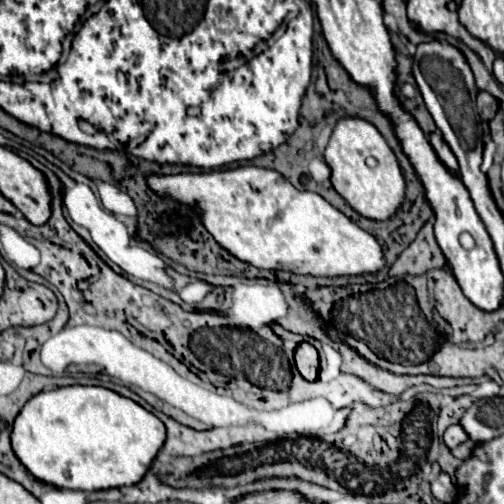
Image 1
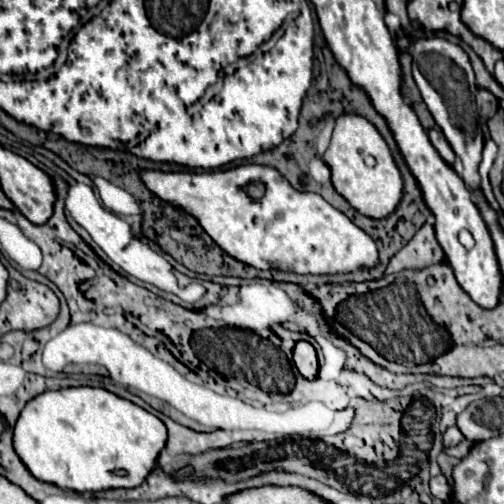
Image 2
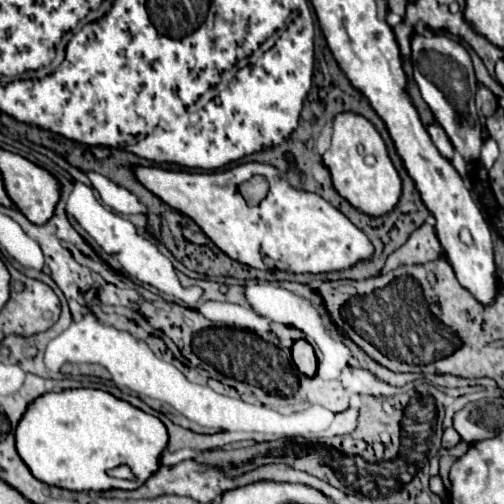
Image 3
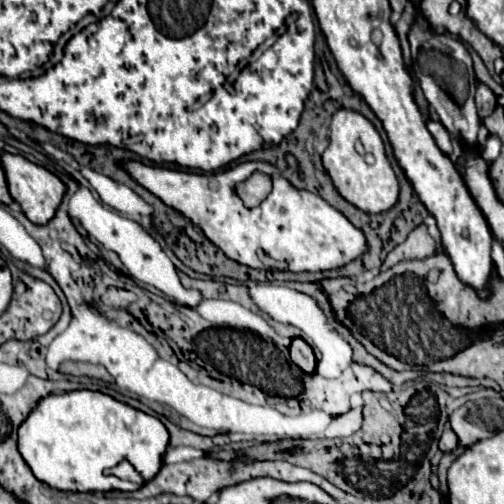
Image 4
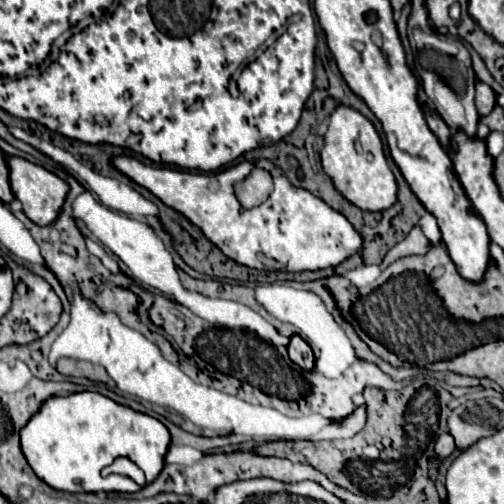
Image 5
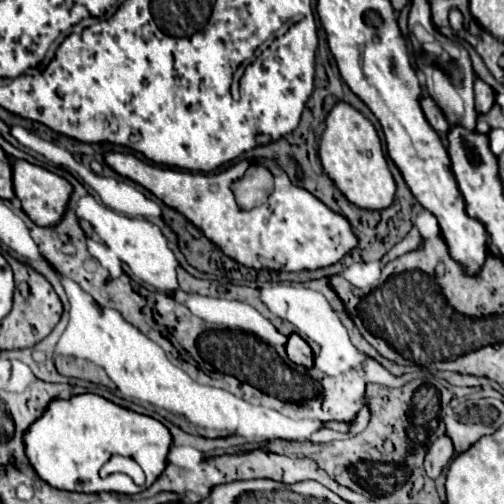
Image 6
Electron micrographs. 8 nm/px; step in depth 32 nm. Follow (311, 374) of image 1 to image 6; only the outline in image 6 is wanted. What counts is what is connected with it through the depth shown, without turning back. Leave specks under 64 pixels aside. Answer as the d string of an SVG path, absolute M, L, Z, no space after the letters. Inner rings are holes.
M292 334L288 344L286 344L286 352L288 352L288 358L298 364L298 366L304 366L304 368L312 368L314 366L314 354L312 354L312 348L298 336L298 334Z

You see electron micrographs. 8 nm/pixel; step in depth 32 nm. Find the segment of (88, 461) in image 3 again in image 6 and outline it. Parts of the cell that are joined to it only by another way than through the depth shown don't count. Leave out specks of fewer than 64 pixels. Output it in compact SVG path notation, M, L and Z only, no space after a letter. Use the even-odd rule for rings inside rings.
M78 394L68 400L52 400L40 418L24 432L24 450L34 472L52 488L66 492L118 492L136 494L154 484L166 468L172 436L168 428L152 416L122 408L98 394ZM114 454L130 456L146 474L146 484L136 486L124 474L100 478L100 468Z

